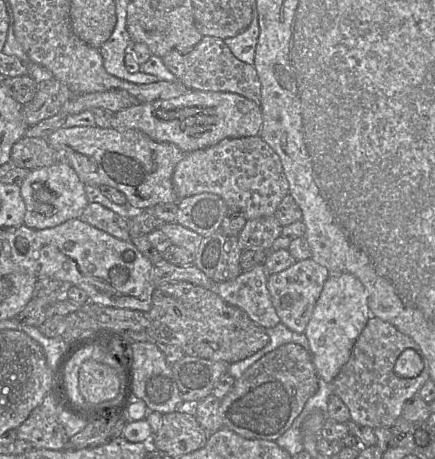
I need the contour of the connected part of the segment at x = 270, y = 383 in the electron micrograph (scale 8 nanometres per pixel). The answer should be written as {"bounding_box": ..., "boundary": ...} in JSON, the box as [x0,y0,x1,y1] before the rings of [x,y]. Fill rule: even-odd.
{"bounding_box":[220,344,318,441],"boundary":[[[298,344],[281,345],[250,366],[240,378],[236,379],[231,391],[221,399],[220,417],[223,427],[247,439],[276,441],[290,429],[308,399],[317,392],[318,386],[318,375],[311,353]]]}

